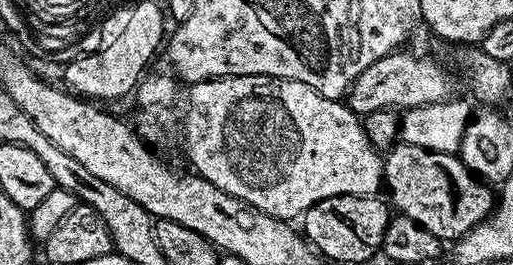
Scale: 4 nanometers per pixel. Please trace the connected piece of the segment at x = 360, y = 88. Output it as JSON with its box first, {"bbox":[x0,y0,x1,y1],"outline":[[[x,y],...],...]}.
{"bbox":[345,51,451,116],"outline":[[[396,51],[375,61],[359,75],[345,95],[345,104],[357,116],[383,110],[406,111],[415,106],[446,100],[451,94],[451,79],[444,67],[431,57]]]}

